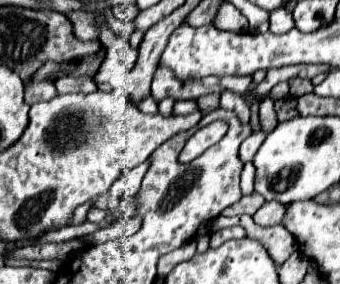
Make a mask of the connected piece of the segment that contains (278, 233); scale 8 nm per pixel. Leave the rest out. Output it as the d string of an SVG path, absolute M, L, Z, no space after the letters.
M247 214L233 216L233 218L225 218L225 216L215 218L211 224L211 232L221 230L221 228L229 228L229 226L243 226L245 236L259 240L277 266L281 266L297 250L297 242L291 238L291 234L287 230L283 230L283 226L263 228L263 226L257 226L253 222L253 218Z

